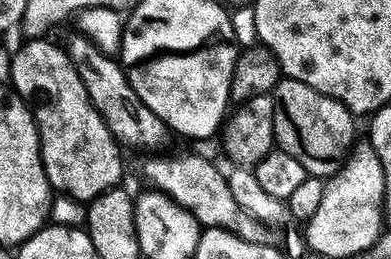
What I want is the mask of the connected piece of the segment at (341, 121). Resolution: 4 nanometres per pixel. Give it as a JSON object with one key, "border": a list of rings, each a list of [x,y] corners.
{"border":[[[287,77],[277,83],[274,98],[275,146],[290,153],[290,157],[298,157],[309,176],[327,177],[340,170],[358,139],[357,116],[348,111],[346,105],[334,101],[334,97],[326,97],[326,93],[318,93],[318,89],[310,89],[310,85]]]}

